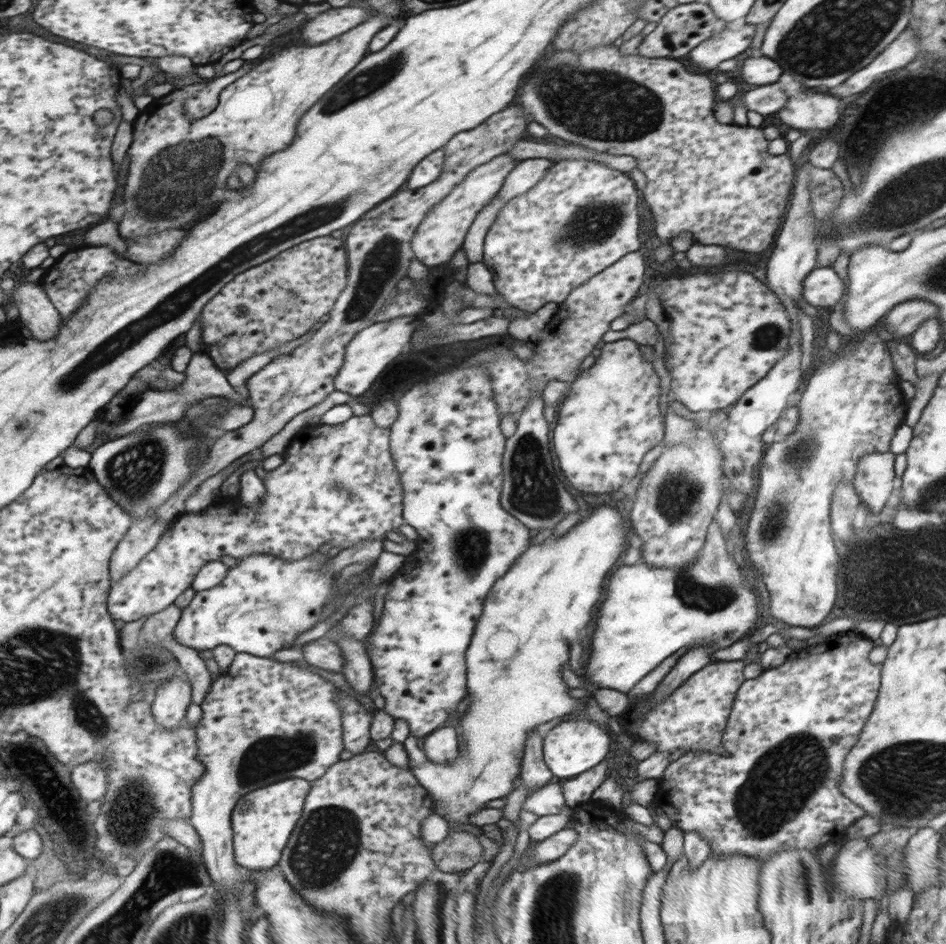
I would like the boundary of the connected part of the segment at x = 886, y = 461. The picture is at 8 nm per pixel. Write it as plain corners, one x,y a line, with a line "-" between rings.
888,451
864,454
858,462
852,485
871,514
879,514
894,488
895,458
896,455

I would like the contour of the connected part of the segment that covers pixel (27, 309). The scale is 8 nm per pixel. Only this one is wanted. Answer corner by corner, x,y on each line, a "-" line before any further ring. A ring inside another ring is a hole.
22,284
16,288
14,300
19,308
20,322
28,328
36,341
50,341
59,334
62,315
43,288

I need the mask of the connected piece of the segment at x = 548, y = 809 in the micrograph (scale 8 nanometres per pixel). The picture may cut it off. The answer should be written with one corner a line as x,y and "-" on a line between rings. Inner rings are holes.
559,783
546,784
524,801
521,811
531,812
538,817
560,814
567,808

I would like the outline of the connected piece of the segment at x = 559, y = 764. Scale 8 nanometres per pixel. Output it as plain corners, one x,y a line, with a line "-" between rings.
585,720
562,721
543,738
543,759
558,778
572,779
598,766
610,750
608,734
592,722

